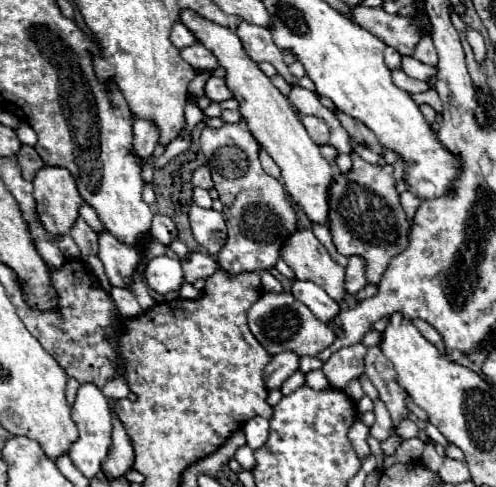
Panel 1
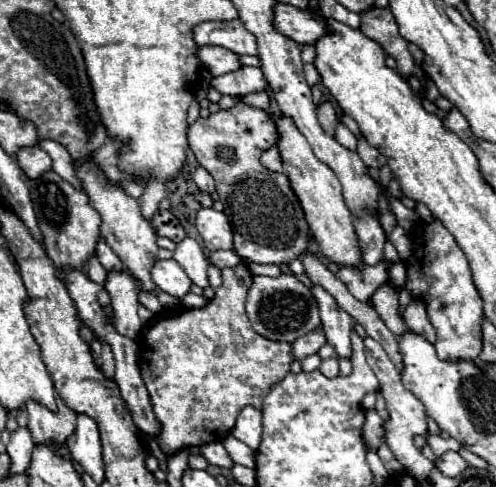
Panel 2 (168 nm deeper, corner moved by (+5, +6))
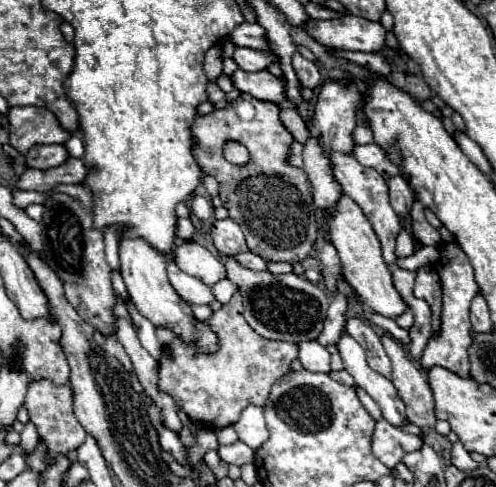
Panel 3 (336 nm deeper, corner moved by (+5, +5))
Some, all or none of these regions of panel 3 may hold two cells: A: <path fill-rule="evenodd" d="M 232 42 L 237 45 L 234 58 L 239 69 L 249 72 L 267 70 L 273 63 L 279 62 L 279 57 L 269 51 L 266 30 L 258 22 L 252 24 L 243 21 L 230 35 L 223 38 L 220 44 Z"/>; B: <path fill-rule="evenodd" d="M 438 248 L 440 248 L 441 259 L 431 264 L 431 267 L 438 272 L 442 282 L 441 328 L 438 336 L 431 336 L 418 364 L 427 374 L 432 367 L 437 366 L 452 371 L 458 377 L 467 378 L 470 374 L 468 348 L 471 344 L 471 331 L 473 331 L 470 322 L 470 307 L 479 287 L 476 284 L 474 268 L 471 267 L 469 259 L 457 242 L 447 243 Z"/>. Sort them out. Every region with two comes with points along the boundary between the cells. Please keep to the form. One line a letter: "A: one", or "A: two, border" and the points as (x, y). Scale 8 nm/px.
A: two, border (237, 46), (249, 46), (261, 50), (266, 47), (268, 48)
B: one

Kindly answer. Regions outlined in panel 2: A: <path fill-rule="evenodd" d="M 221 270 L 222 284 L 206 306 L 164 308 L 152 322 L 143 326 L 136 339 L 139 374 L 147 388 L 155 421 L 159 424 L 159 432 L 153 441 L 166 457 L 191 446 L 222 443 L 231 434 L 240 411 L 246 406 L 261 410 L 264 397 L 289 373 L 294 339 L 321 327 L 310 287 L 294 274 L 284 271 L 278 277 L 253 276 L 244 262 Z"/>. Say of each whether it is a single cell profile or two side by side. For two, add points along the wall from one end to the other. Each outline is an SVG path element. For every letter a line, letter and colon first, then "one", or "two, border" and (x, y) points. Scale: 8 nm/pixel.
A: two, border (253, 276), (244, 303), (251, 327), (271, 340), (290, 343)

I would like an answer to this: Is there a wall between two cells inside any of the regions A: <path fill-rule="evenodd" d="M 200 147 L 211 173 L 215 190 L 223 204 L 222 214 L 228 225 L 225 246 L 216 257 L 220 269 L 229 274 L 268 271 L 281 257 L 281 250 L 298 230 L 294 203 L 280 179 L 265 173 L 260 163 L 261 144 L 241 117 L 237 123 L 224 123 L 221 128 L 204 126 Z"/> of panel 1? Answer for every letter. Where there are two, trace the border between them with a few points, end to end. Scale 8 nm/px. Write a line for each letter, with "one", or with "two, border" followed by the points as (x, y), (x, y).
A: one

